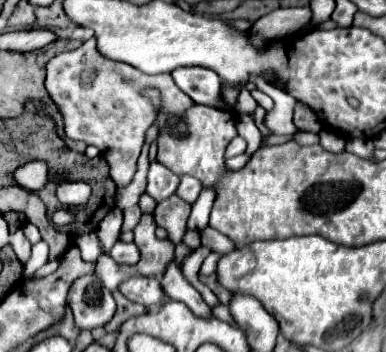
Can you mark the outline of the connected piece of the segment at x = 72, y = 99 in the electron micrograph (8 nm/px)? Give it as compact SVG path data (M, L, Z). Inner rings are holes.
M88 39L82 47L56 55L46 67L46 89L54 103L60 105L66 135L74 141L84 141L96 145L110 165L110 177L118 187L126 187L136 173L136 159L146 143L146 131L158 124L159 131L164 128L168 114L180 117L176 129L180 135L186 133L182 115L192 107L192 99L176 87L168 73L146 75L132 65L106 59L96 49L96 39ZM154 87L160 91L162 107L160 112L154 105L142 97L142 91Z

